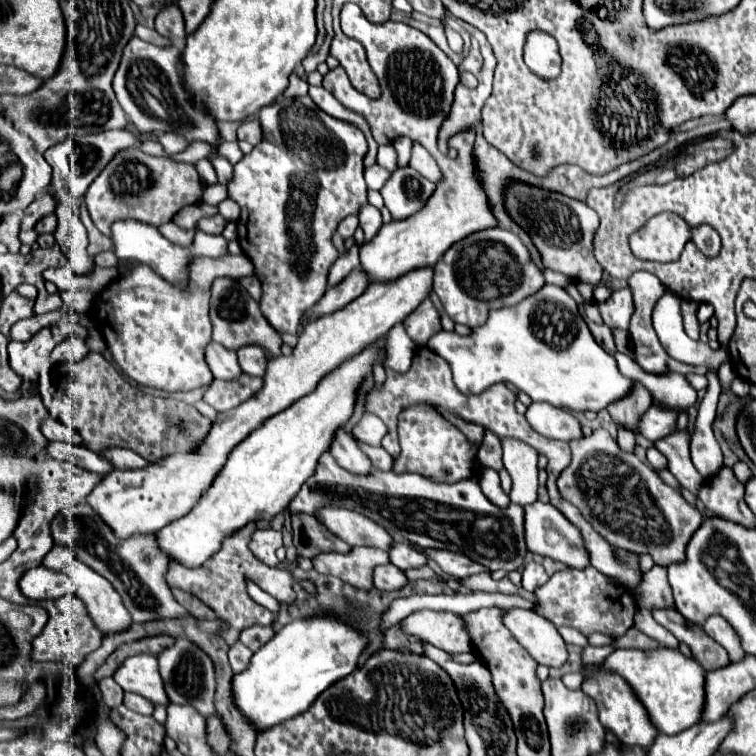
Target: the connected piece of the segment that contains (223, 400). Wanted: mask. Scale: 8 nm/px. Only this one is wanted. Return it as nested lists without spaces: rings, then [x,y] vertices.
[[[242,375],[236,381],[220,381],[214,379],[204,393],[204,401],[212,405],[216,411],[228,411],[232,407],[238,407],[246,399],[254,397],[262,389],[262,377]]]

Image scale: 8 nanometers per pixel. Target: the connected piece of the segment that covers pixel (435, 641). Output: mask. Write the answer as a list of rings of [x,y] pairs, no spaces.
[[[414,611],[400,621],[400,627],[408,635],[416,635],[448,653],[472,651],[470,637],[458,615],[448,611]]]

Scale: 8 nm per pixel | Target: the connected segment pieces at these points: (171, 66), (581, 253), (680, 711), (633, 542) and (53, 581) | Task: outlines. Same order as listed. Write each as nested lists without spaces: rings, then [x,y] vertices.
[[[136,35],[130,39],[130,43],[124,47],[120,67],[114,75],[112,87],[118,97],[118,103],[122,105],[128,119],[138,127],[140,133],[152,133],[152,131],[174,131],[186,137],[188,141],[208,141],[214,145],[214,153],[208,157],[218,173],[218,181],[222,185],[228,185],[234,167],[216,153],[218,145],[218,129],[212,119],[198,113],[194,105],[190,103],[186,91],[182,89],[182,77],[180,73],[180,51],[174,45],[158,47],[152,43],[146,43],[138,39]]]
[[[508,181],[504,191],[504,207],[512,221],[530,235],[542,257],[544,267],[564,273],[572,281],[582,281],[590,285],[600,283],[604,269],[598,265],[592,253],[592,239],[594,231],[598,229],[598,215],[584,201],[566,199],[566,195],[542,191],[542,187],[524,181]]]
[[[616,649],[608,659],[598,665],[588,665],[582,675],[588,677],[594,671],[614,671],[632,687],[634,695],[642,701],[652,725],[666,735],[676,735],[700,721],[704,705],[704,669],[698,661],[684,657],[678,649]]]
[[[596,429],[592,435],[570,441],[572,449],[572,463],[562,471],[558,477],[558,489],[566,501],[576,505],[582,513],[582,517],[610,543],[634,553],[650,553],[654,557],[654,563],[658,565],[670,565],[674,561],[684,559],[686,543],[690,541],[692,533],[700,527],[702,515],[696,507],[688,505],[684,497],[662,483],[658,473],[644,465],[636,455],[624,453],[616,441],[610,437],[606,429]]]
[[[40,565],[26,571],[26,575],[18,581],[18,589],[22,589],[22,595],[26,595],[28,599],[42,601],[42,599],[58,599],[66,593],[72,593],[72,583],[66,575],[50,571],[44,565]]]

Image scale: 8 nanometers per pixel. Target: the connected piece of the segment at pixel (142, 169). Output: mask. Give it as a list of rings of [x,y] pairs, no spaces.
[[[138,147],[118,151],[104,171],[88,187],[84,201],[96,227],[110,235],[110,223],[122,217],[132,217],[150,225],[168,223],[182,207],[202,201],[202,183],[198,171],[190,163],[176,163],[164,157],[152,157]]]

